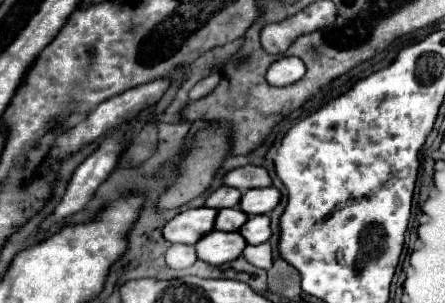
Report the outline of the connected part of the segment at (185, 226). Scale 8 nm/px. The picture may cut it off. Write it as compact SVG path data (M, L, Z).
M207 206L179 212L163 226L163 238L170 243L194 245L201 236L213 230L215 216L217 216L217 210Z

